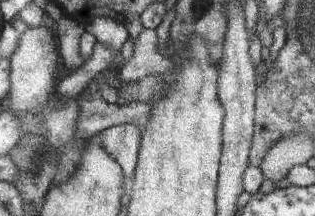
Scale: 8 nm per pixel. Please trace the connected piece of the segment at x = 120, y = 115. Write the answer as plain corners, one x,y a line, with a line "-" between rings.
95,78
91,79
84,92
77,98
80,110
77,120
77,138
89,140
99,135
106,128
131,123
143,130
146,122
151,118
152,104
125,103
124,105
109,104
95,86

